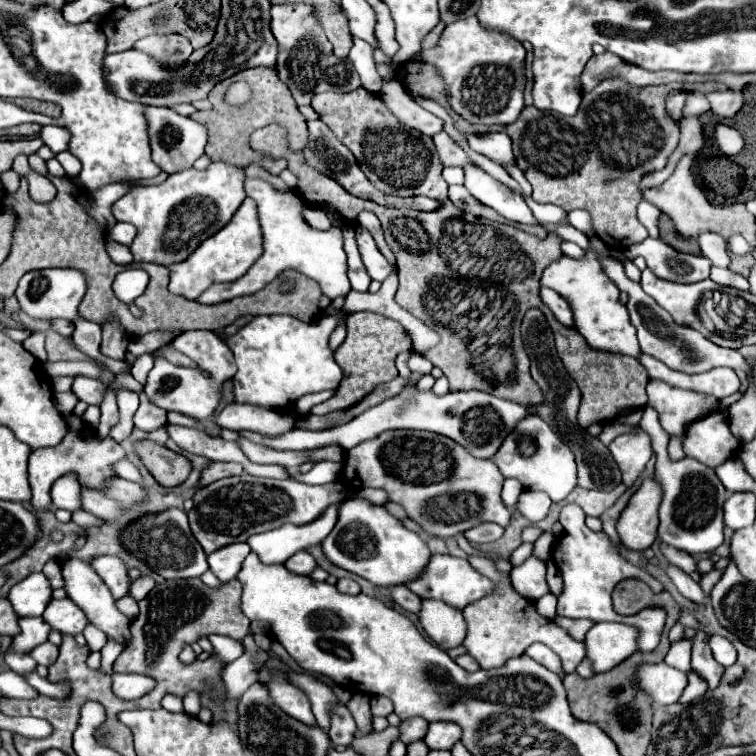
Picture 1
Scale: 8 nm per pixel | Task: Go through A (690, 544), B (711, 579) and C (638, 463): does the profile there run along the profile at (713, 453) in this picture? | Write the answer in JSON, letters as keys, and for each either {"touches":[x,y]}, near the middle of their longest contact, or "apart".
{"A":{"touches":[699,461]},"B":"apart","C":"apart"}

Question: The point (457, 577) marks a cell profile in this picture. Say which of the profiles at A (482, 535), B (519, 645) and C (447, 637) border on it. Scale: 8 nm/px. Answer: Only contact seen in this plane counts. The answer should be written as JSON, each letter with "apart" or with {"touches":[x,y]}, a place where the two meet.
{"A":"apart","B":{"touches":[485,576]},"C":{"touches":[443,602]}}

